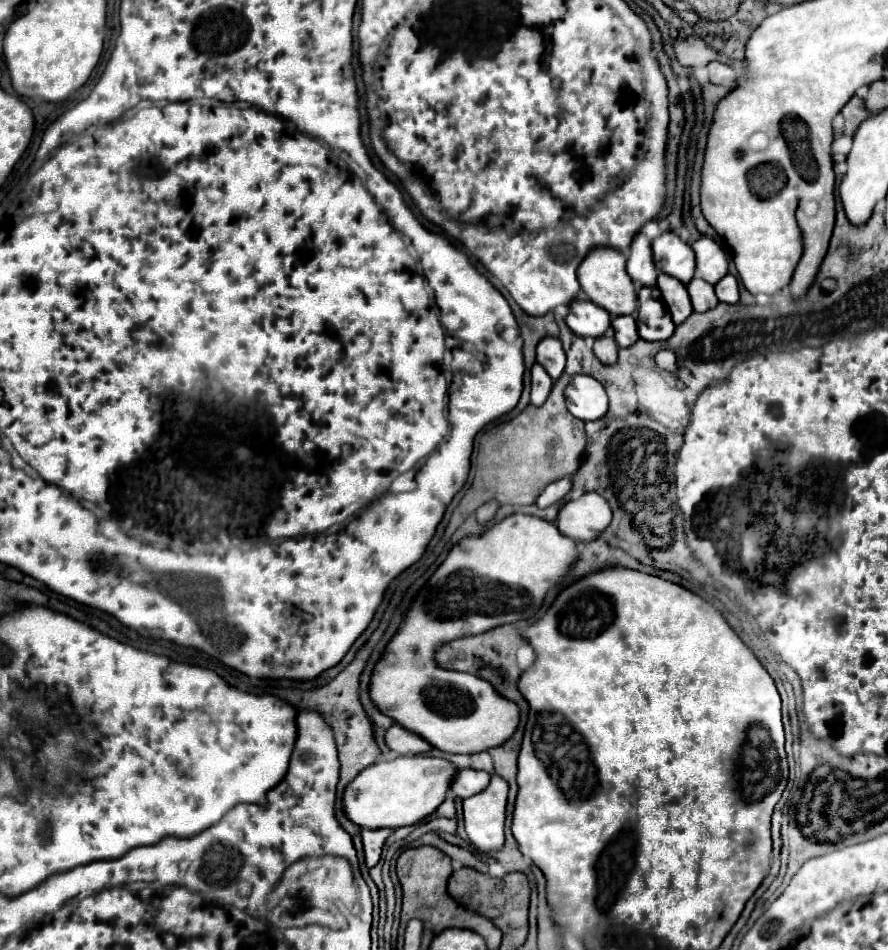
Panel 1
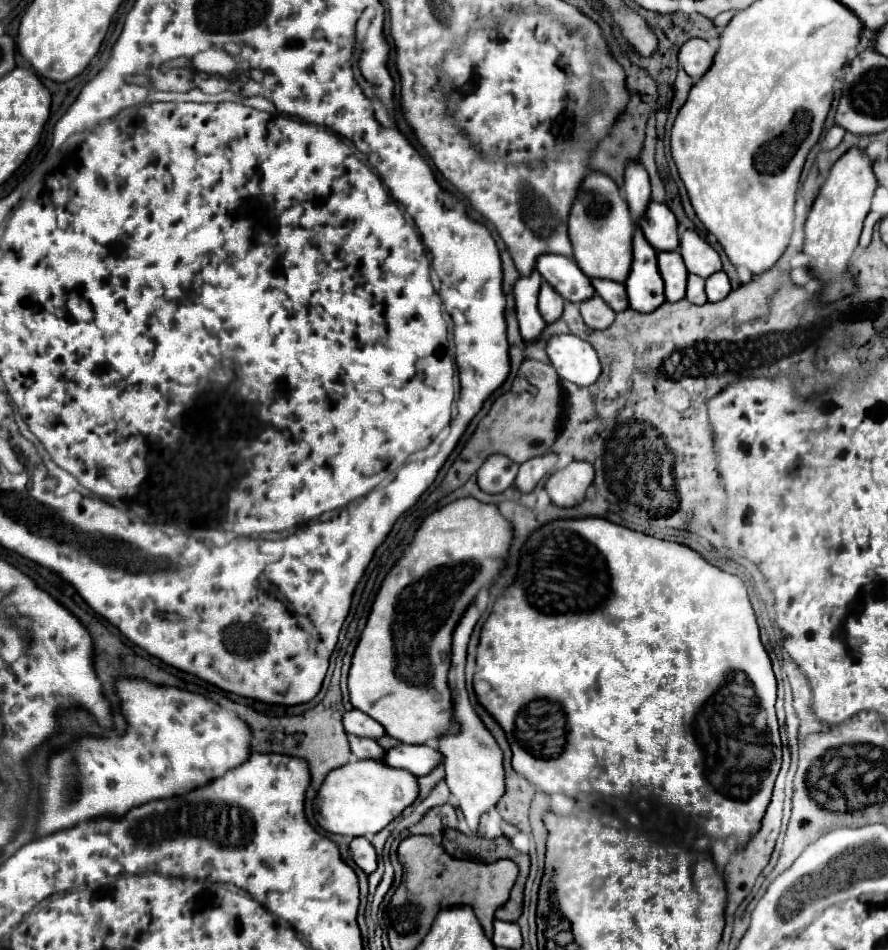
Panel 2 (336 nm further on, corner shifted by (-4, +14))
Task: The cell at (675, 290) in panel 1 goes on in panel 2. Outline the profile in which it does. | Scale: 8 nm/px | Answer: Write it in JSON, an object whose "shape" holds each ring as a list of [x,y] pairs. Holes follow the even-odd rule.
{"shape":[[[660,251],[658,255],[658,269],[664,279],[664,297],[666,301],[674,303],[686,297],[686,265],[678,251]]]}

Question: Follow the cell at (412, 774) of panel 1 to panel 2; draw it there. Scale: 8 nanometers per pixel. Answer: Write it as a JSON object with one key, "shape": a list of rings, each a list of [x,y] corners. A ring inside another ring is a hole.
{"shape":[[[362,759],[350,761],[334,769],[324,779],[316,795],[318,825],[334,835],[346,837],[372,837],[396,819],[418,797],[418,783],[412,773],[404,769],[386,769],[380,761]]]}

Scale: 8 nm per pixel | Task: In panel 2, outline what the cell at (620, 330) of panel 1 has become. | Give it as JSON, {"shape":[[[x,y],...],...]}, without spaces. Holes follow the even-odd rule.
{"shape":[[[592,279],[592,285],[596,289],[596,293],[616,311],[624,311],[628,309],[628,297],[626,297],[626,289],[622,283],[616,281],[608,281],[608,279]]]}

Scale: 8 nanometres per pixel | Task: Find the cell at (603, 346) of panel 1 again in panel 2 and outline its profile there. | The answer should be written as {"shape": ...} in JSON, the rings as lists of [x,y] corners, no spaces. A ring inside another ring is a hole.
{"shape":[[[598,295],[590,297],[588,301],[582,301],[580,313],[590,329],[608,329],[616,317],[616,313]]]}

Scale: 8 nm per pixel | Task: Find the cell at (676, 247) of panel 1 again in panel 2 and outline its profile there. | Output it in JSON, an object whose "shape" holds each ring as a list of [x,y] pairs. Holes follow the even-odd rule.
{"shape":[[[650,201],[638,227],[642,229],[644,237],[656,251],[676,251],[680,245],[680,239],[676,233],[676,227],[678,227],[676,217],[664,203]]]}

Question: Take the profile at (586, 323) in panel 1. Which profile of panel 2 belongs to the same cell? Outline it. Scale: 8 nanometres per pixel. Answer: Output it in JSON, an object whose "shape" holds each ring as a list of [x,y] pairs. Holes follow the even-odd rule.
{"shape":[[[544,253],[536,261],[536,269],[564,299],[572,303],[582,303],[594,295],[590,279],[578,269],[574,259],[570,257]]]}

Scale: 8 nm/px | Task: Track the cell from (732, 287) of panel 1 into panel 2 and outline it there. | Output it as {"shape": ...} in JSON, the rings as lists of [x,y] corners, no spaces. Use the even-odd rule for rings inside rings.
{"shape":[[[718,271],[706,279],[706,297],[710,303],[724,299],[730,293],[730,281],[724,271]]]}

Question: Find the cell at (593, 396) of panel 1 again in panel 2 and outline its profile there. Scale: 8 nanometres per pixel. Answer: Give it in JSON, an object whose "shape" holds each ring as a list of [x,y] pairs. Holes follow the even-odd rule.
{"shape":[[[572,333],[552,335],[546,341],[546,355],[560,379],[580,387],[592,385],[602,371],[594,347]]]}

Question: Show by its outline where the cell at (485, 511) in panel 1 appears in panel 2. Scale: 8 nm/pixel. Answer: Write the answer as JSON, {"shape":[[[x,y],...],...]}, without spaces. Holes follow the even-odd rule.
{"shape":[[[490,455],[478,469],[478,485],[486,493],[502,493],[508,489],[518,473],[518,465],[504,455]]]}

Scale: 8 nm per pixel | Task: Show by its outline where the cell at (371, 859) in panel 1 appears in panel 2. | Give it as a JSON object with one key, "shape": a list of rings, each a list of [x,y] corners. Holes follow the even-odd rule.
{"shape":[[[354,837],[350,841],[350,853],[354,863],[366,873],[374,873],[376,871],[376,851],[372,847],[372,843],[366,837]]]}

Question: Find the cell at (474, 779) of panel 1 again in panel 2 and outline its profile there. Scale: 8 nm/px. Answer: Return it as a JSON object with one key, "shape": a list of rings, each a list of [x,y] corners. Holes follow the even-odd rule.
{"shape":[[[400,743],[398,747],[388,749],[380,761],[386,767],[404,769],[404,771],[420,777],[420,775],[428,775],[438,763],[442,763],[442,755],[440,755],[440,751],[436,751],[428,745]]]}

